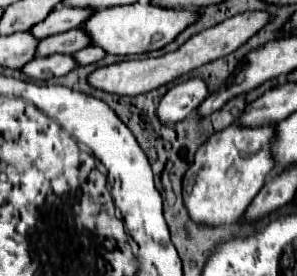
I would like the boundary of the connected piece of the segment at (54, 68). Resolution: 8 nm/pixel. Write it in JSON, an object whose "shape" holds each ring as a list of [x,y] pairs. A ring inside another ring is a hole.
{"shape":[[[53,55],[53,57],[35,57],[27,65],[21,67],[21,73],[35,81],[47,81],[51,77],[67,75],[71,69],[75,69],[75,61],[71,55]]]}

